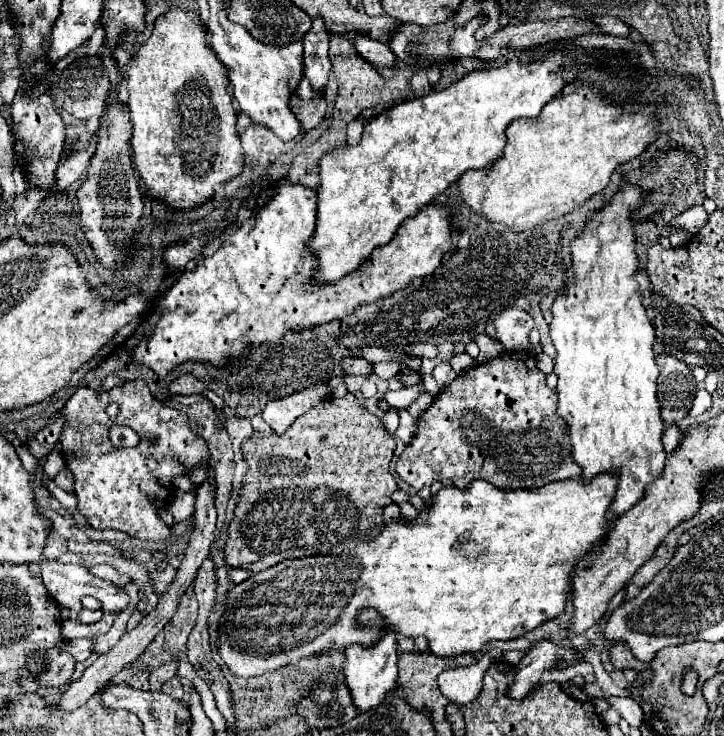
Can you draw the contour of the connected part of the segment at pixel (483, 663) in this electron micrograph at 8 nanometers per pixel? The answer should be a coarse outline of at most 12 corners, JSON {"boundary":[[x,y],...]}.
{"boundary":[[486,652],[476,664],[438,676],[440,692],[468,704],[482,688],[482,676],[502,654]]}

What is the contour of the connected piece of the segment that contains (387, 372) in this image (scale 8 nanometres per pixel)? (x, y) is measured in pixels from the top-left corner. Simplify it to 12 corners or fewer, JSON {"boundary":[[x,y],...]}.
{"boundary":[[378,362],[372,370],[378,378],[388,380],[400,370],[398,362]]}

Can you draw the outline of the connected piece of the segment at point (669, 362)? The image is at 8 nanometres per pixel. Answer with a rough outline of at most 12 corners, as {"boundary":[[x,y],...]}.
{"boundary":[[658,354],[658,400],[666,424],[692,408],[698,382],[688,364]]}

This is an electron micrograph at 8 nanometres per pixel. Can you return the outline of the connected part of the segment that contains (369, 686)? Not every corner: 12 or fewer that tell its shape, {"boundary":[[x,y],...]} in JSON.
{"boundary":[[396,636],[346,648],[344,678],[358,712],[398,690]]}

